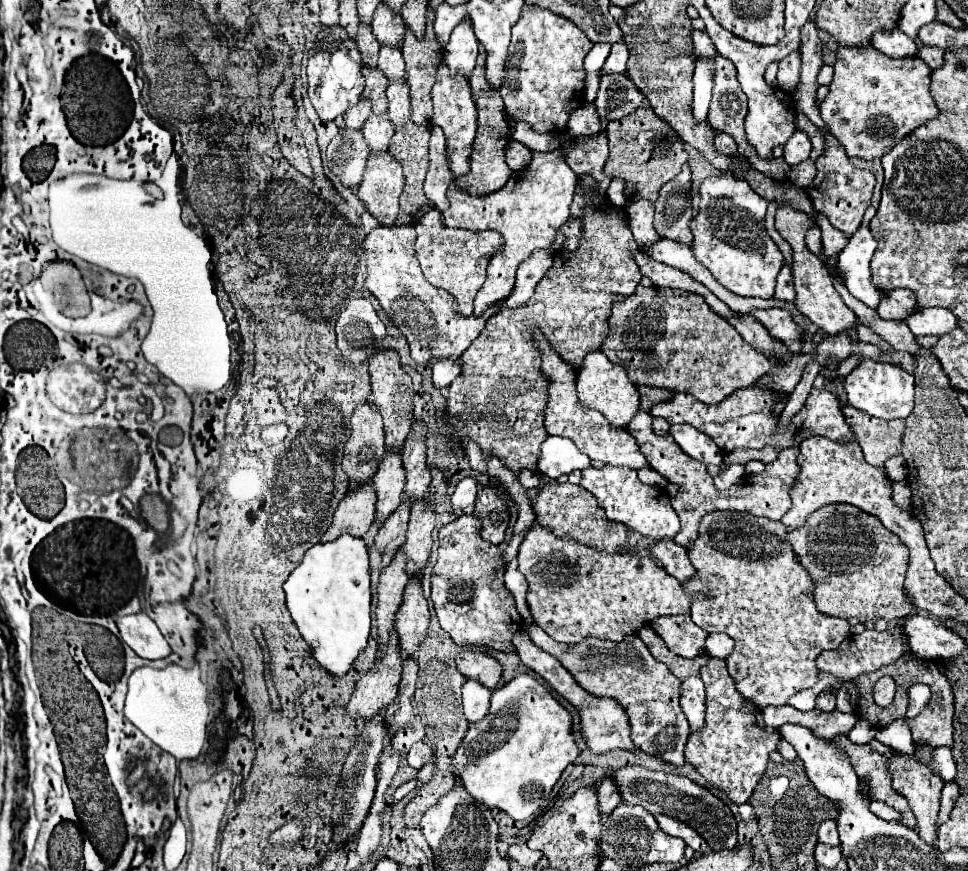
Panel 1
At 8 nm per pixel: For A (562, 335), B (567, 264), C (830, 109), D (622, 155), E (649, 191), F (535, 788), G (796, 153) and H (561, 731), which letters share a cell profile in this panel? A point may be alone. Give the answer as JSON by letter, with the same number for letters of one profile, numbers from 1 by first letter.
{"A":1,"B":1,"C":2,"D":3,"E":3,"F":4,"G":5,"H":4}

